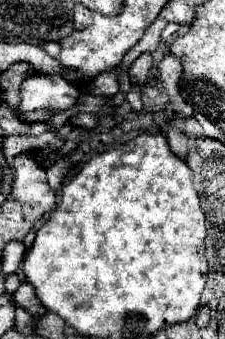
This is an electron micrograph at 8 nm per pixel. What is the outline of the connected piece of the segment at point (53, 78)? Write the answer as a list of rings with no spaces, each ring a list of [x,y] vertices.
[[[34,73],[20,87],[20,107],[22,111],[48,109],[56,115],[72,107],[78,99],[78,89],[70,85],[62,75]]]

